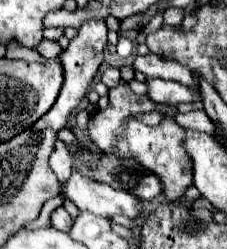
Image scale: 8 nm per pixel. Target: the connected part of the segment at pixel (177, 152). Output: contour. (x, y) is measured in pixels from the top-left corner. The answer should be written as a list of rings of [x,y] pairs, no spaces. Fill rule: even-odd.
[[[122,80],[118,86],[110,88],[110,104],[106,110],[98,110],[90,116],[88,122],[88,136],[90,140],[104,152],[122,158],[134,158],[144,168],[152,170],[164,182],[164,196],[170,200],[180,198],[188,186],[192,186],[192,162],[186,154],[182,140],[184,128],[180,128],[172,116],[176,114],[174,106],[168,104],[154,104],[148,96],[136,96],[128,84]],[[148,112],[162,112],[162,122],[158,126],[148,126],[140,120],[140,116]],[[128,120],[128,122],[124,122]]]

